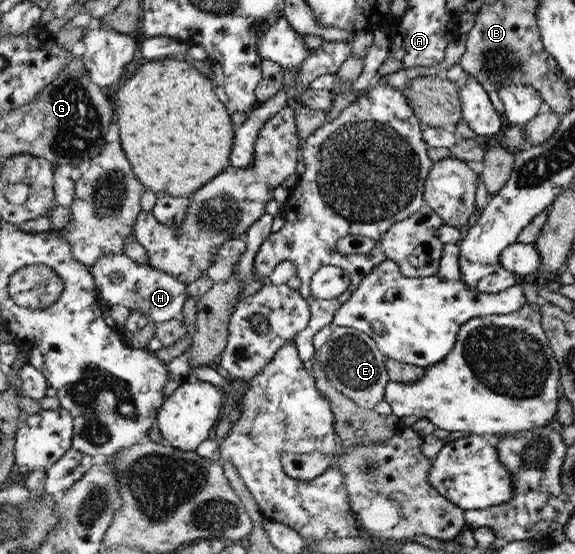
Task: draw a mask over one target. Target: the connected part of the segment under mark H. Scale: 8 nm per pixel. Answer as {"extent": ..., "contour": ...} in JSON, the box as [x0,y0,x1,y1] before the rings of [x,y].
{"extent":[91,254,191,325],"contour":[[[125,254],[100,257],[91,271],[98,298],[105,307],[121,305],[130,310],[139,310],[143,316],[147,316],[149,324],[157,325],[180,316],[183,305],[191,298],[188,284],[161,270],[136,264]]]}

